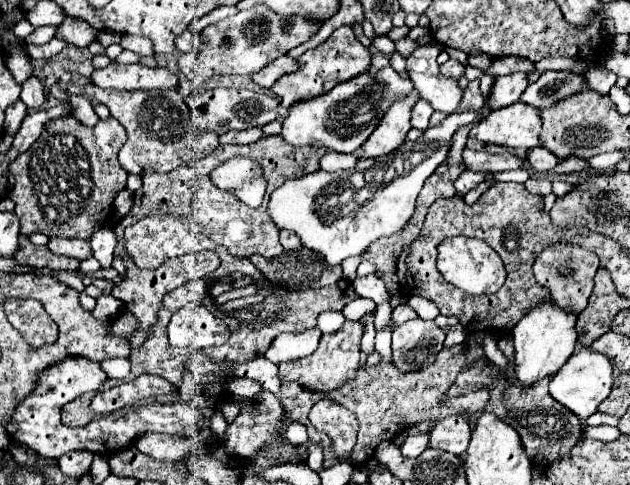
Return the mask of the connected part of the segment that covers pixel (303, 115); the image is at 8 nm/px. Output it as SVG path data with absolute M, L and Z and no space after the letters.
M384 67L378 73L356 75L354 79L338 83L328 93L306 101L304 107L302 107L302 103L296 103L292 107L292 111L288 111L288 117L282 123L282 137L284 137L284 141L288 141L290 145L296 145L296 147L302 147L302 145L324 145L326 149L336 151L336 153L354 153L370 137L372 129L376 129L376 125L380 123L384 113L390 109L390 105L398 97L406 97L410 93L412 93L412 81L406 79L406 77L400 77L392 67Z

